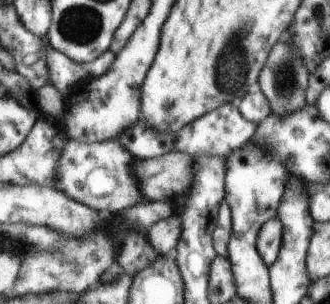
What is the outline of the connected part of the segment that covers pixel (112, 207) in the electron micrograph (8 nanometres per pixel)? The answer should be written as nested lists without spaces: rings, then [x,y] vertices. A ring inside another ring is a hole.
[[[69,138],[64,142],[58,163],[58,178],[56,185],[66,196],[75,199],[76,202],[84,203],[102,216],[111,213],[121,213],[127,207],[133,207],[143,201],[143,195],[139,191],[139,181],[135,179],[131,171],[133,155],[117,141],[105,141],[105,143],[93,143],[85,145],[76,139]]]

